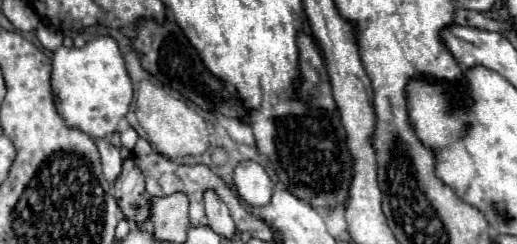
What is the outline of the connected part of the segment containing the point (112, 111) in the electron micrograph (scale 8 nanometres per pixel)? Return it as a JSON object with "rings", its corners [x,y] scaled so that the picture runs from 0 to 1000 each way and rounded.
{"rings":[[[190,148],[162,197],[116,189],[101,238],[97,352],[108,451],[128,516],[155,533],[182,574],[217,557],[255,418],[255,336],[228,180],[213,148]]]}

